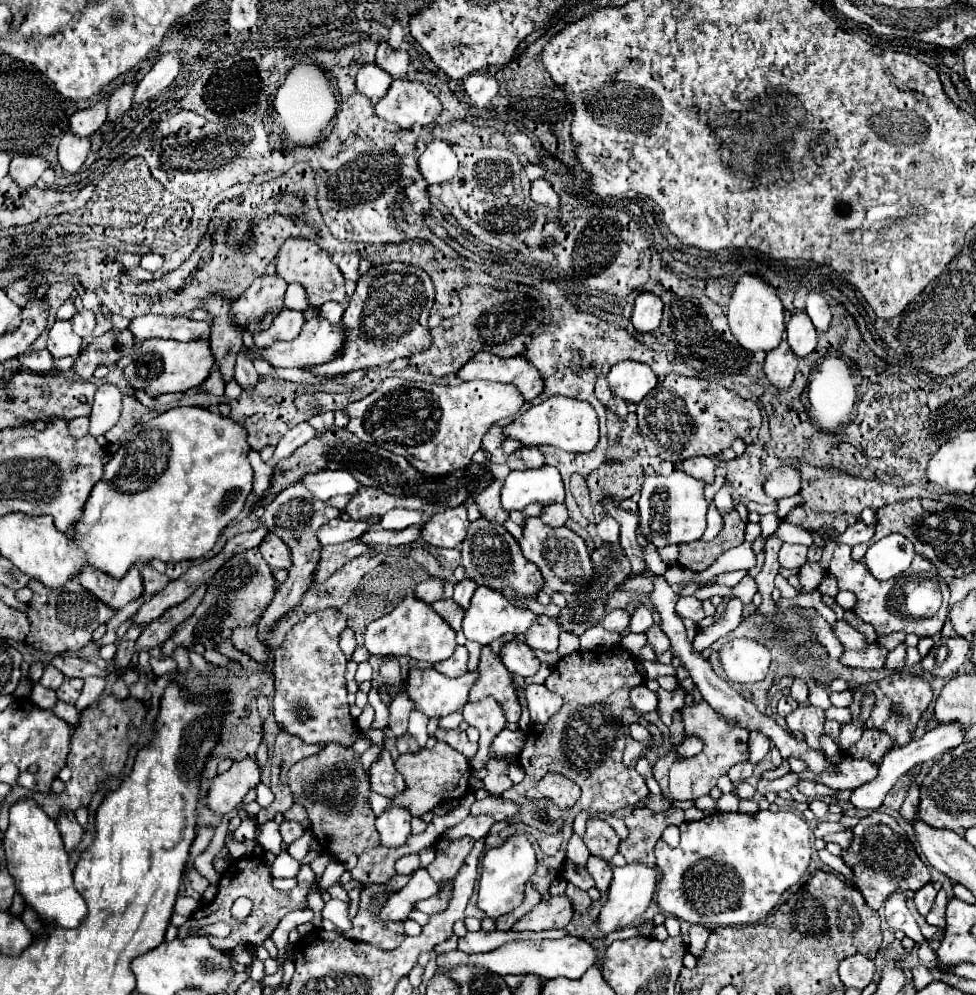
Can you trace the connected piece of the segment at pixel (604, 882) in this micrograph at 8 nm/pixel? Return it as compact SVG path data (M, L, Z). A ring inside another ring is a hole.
M590 855L588 873L592 875L592 879L596 883L596 889L600 893L606 893L608 887L610 887L610 881L612 881L612 867L610 867L610 863L604 861L604 859L600 859L600 857Z

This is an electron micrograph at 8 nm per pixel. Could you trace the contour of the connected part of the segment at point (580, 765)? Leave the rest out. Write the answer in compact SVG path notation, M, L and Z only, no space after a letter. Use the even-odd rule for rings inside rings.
M608 649L602 653L576 651L562 657L552 673L546 677L546 687L564 699L558 713L550 717L546 725L532 725L526 745L518 755L526 777L514 789L526 793L530 785L540 781L546 773L562 773L580 785L580 803L566 813L566 819L580 809L588 809L592 815L612 813L620 807L636 805L650 793L646 781L634 767L622 765L624 751L624 729L620 725L620 715L624 707L630 707L630 689L642 685L644 679L636 669L634 677L634 655L624 649Z

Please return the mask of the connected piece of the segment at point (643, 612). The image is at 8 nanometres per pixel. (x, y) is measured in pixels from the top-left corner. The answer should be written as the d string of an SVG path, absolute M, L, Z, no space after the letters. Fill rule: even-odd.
M638 605L634 615L632 615L632 621L630 621L630 631L632 633L644 633L650 625L652 625L652 613L650 613L650 607L648 605Z

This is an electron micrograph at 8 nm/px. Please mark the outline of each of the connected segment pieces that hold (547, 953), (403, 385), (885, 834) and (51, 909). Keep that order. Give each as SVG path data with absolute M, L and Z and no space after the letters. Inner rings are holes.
M564 937L564 939L546 939L546 941L512 941L506 943L494 951L488 953L478 953L478 955L466 955L462 951L450 951L444 955L438 955L438 971L450 971L456 969L458 965L478 965L484 969L490 969L492 973L498 975L526 975L526 973L536 973L546 979L554 977L568 977L568 979L580 979L592 965L598 965L598 949L590 945L584 939L578 937Z
M390 377L384 379L382 387L378 387L374 393L346 407L346 413L350 417L346 429L366 443L384 447L396 455L406 457L406 461L414 465L414 469L420 471L422 475L430 479L440 479L458 469L464 469L470 463L472 455L480 449L480 441L484 433L500 419L516 415L522 405L524 405L522 393L518 391L516 385L510 383L466 381L452 387L452 385L432 385L432 383Z
M874 811L860 819L852 833L854 839L848 849L842 849L842 859L854 873L852 885L862 893L870 909L878 911L886 897L900 887L904 891L918 891L922 885L930 881L928 867L922 863L914 845L906 837L906 831L898 825L894 817Z
M30 797L18 799L14 805L10 805L8 817L10 825L4 833L2 845L6 849L6 863L10 875L14 877L16 891L24 895L26 905L34 907L42 921L50 921L66 929L78 927L86 917L86 903L74 887L68 853L64 849L56 821L48 817Z

